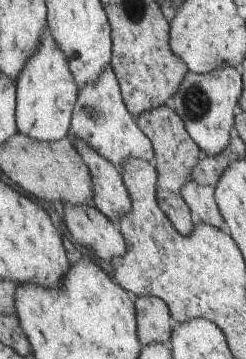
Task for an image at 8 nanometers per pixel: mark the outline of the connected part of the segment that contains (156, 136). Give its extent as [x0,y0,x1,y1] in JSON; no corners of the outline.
[137,104,203,235]

